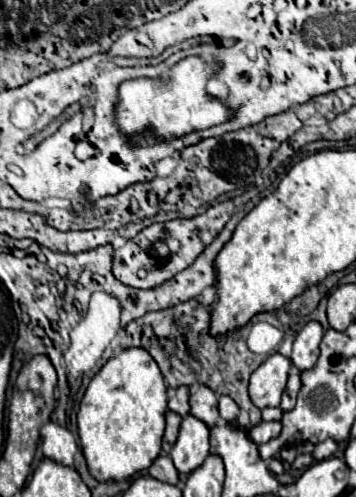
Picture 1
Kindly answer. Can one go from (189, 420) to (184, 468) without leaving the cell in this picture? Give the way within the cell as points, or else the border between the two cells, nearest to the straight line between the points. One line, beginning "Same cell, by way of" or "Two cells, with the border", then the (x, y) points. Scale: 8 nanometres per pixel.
Same cell, by way of (191, 452), (187, 467)

